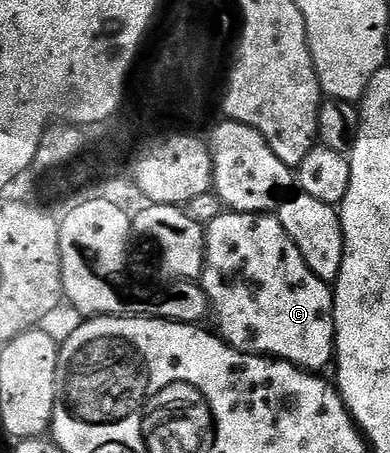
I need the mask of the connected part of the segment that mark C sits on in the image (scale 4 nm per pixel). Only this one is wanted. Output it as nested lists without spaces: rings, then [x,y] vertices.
[[[224,210],[213,222],[205,226],[207,249],[204,251],[204,266],[201,277],[201,287],[205,295],[210,311],[213,313],[213,320],[219,323],[217,334],[226,344],[233,346],[242,352],[252,352],[254,356],[265,356],[276,360],[284,360],[290,364],[296,364],[312,374],[318,373],[319,368],[323,368],[332,363],[335,355],[335,294],[332,285],[326,280],[317,278],[309,266],[305,266],[305,258],[301,258],[301,250],[293,246],[293,238],[285,234],[285,226],[281,226],[278,215],[268,214],[265,212],[241,213],[230,210]]]

